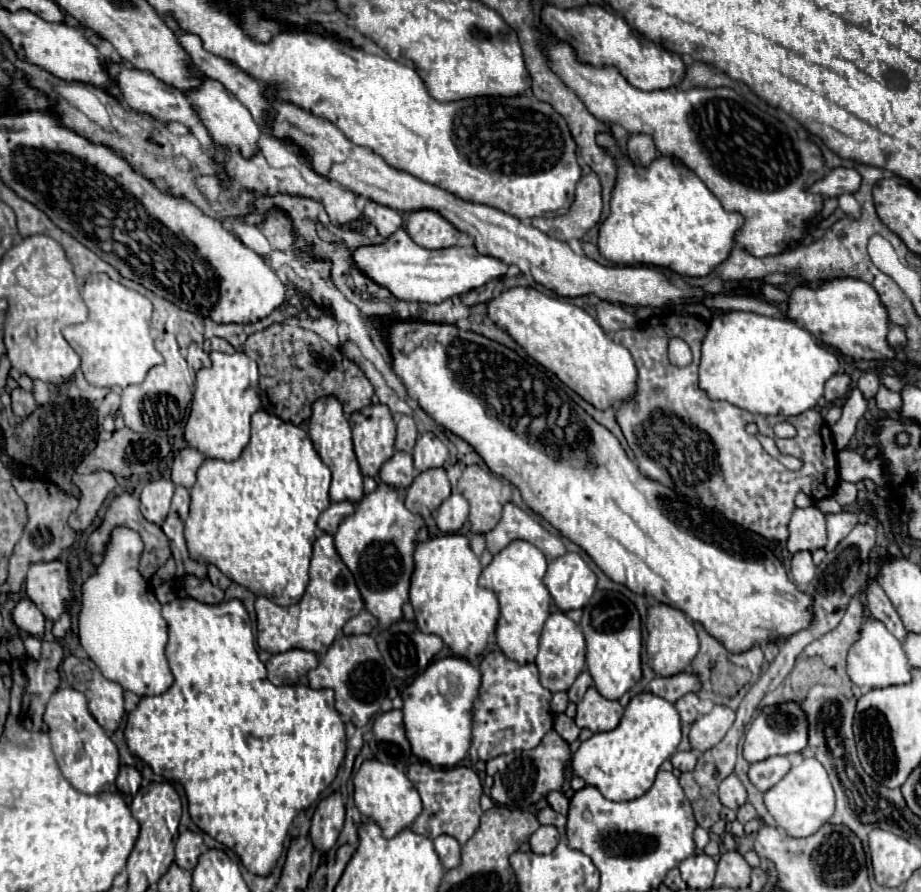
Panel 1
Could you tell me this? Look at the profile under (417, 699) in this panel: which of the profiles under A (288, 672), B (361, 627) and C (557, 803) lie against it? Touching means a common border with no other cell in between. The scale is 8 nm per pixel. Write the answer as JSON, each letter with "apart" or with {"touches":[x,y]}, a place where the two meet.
{"A":"apart","B":"apart","C":"apart"}

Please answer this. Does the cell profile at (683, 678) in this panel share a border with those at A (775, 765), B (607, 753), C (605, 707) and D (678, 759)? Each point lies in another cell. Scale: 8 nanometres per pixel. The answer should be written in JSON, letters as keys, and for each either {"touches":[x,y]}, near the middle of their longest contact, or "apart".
{"A":"apart","B":{"touches":[662,697]},"C":"apart","D":"apart"}

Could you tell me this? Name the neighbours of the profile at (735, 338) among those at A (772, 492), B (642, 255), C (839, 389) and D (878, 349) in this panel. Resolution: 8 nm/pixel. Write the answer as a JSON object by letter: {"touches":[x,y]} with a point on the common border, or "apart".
{"A":{"touches":[730,402]},"B":"apart","C":{"touches":[826,381]},"D":{"touches":[814,336]}}

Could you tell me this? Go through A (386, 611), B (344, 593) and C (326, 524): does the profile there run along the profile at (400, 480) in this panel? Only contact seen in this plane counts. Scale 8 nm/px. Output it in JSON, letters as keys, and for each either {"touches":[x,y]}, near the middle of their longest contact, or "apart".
{"A":{"touches":[391,485]},"B":"apart","C":"apart"}

